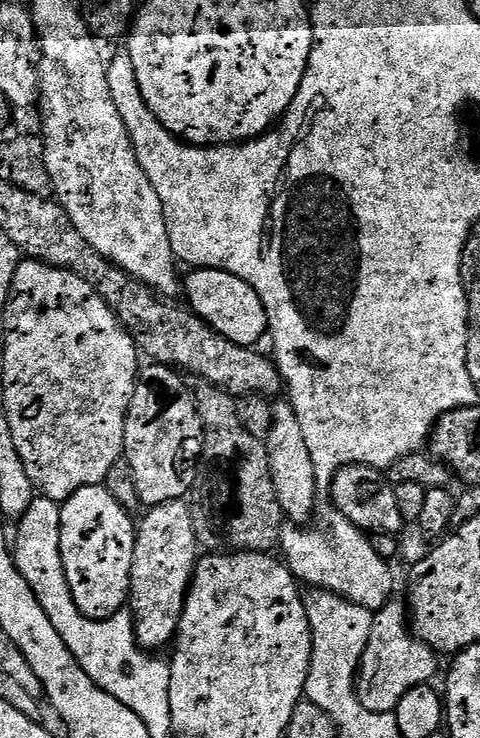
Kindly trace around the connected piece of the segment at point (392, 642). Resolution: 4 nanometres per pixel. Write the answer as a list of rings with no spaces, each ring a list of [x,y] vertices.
[[[396,598],[375,611],[369,651],[376,658],[378,670],[374,676],[374,693],[365,694],[364,701],[374,713],[393,713],[408,691],[427,685],[438,668],[437,653],[429,644],[413,634],[408,619],[407,605],[405,603],[403,605]]]

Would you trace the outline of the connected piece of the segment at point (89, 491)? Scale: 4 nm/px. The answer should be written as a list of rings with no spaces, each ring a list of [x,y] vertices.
[[[87,484],[84,488],[79,488],[69,500],[63,501],[60,509],[60,543],[58,545],[60,549],[60,557],[62,558],[62,566],[64,567],[64,573],[66,574],[66,582],[70,586],[72,591],[72,597],[74,602],[78,606],[78,610],[83,616],[88,617],[89,620],[106,620],[115,617],[123,604],[127,605],[130,600],[130,593],[132,590],[132,560],[136,556],[136,538],[138,535],[137,525],[132,524],[132,516],[126,509],[120,505],[120,500],[112,492],[107,492],[107,487],[99,484]]]

